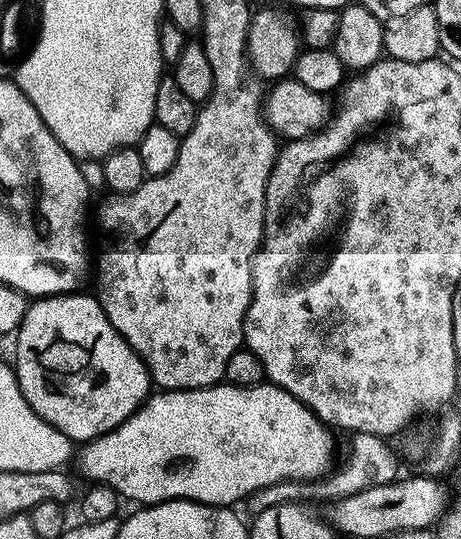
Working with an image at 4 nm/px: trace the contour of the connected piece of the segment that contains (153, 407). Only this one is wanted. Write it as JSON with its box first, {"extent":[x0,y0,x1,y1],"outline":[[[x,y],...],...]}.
{"extent":[79,382,334,506],"outline":[[[221,382],[213,384],[210,388],[186,388],[183,390],[160,390],[149,395],[148,399],[136,409],[134,415],[126,418],[114,430],[110,430],[105,436],[96,440],[89,440],[79,449],[80,472],[86,479],[96,484],[106,484],[116,491],[116,495],[125,501],[137,500],[140,506],[151,506],[162,500],[195,500],[202,504],[213,506],[232,506],[235,500],[243,501],[249,493],[260,488],[269,487],[271,484],[282,483],[284,480],[316,480],[326,476],[334,467],[332,460],[332,436],[328,425],[319,420],[298,398],[294,398],[286,390],[282,390],[277,384],[265,382],[255,384],[252,388],[240,388],[236,384]]]}

